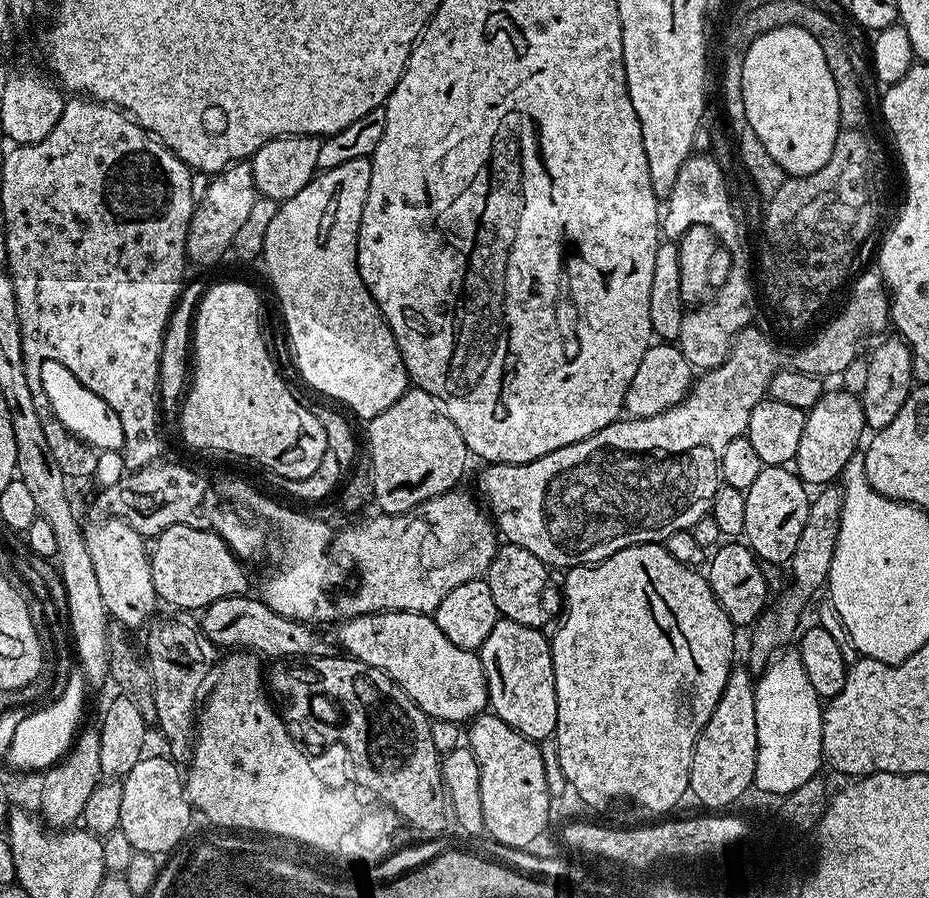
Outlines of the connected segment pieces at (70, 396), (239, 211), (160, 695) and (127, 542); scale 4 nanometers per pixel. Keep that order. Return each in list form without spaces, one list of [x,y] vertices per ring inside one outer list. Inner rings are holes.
[[[42,362],[42,390],[46,390],[48,404],[52,407],[52,415],[58,422],[65,427],[66,431],[71,432],[78,439],[84,440],[85,443],[92,445],[96,450],[112,452],[123,449],[124,438],[122,422],[119,421],[118,414],[94,390],[82,386],[62,362]]]
[[[251,163],[231,164],[209,179],[206,198],[202,198],[192,209],[192,221],[188,231],[188,258],[195,264],[216,264],[229,255],[234,234],[246,222],[246,218],[258,198],[254,186]]]
[[[184,610],[168,615],[172,616],[165,620],[157,619],[147,629],[146,661],[153,674],[155,709],[158,710],[155,727],[164,733],[169,744],[167,755],[173,761],[184,762],[189,759],[194,743],[194,729],[198,719],[196,695],[199,694],[204,679],[213,675],[218,648],[205,634],[201,621],[192,617],[195,615]]]
[[[115,518],[102,519],[106,520],[100,520],[92,525],[89,523],[84,530],[86,546],[94,562],[94,574],[98,578],[98,591],[102,594],[102,602],[106,606],[109,617],[115,623],[117,620],[128,628],[142,627],[143,629],[153,619],[152,611],[155,610],[156,604],[158,605],[149,545],[145,537],[140,536],[127,521]]]

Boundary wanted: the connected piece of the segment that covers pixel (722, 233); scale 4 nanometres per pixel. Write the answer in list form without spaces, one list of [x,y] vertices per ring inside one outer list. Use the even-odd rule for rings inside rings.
[[[711,155],[689,156],[682,170],[678,170],[678,182],[674,182],[672,195],[666,200],[666,211],[662,216],[663,235],[672,238],[684,233],[695,224],[701,224],[713,231],[725,249],[738,247],[740,224],[736,221],[736,212],[732,209],[732,200],[728,197],[728,184],[724,178],[726,172],[717,166]]]

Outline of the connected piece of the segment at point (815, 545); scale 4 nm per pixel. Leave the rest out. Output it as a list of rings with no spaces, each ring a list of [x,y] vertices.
[[[824,486],[817,492],[820,493],[817,496],[815,493],[811,497],[806,526],[802,526],[802,534],[798,538],[798,550],[794,550],[790,561],[792,585],[777,600],[775,597],[771,601],[770,607],[761,612],[759,620],[751,625],[752,645],[748,648],[748,661],[746,661],[746,664],[753,673],[759,674],[763,672],[773,657],[777,655],[778,650],[785,647],[784,639],[787,636],[793,635],[792,637],[795,637],[797,635],[798,629],[801,627],[800,615],[803,614],[804,607],[808,604],[808,599],[819,588],[821,591],[828,583],[830,562],[834,558],[834,546],[838,542],[838,526],[842,518],[844,493],[836,486]]]

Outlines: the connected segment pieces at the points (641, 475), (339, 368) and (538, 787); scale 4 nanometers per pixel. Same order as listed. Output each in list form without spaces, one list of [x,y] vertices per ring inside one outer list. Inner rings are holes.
[[[749,326],[736,336],[736,341],[732,344],[732,349],[728,352],[728,357],[718,365],[717,368],[709,368],[703,373],[704,376],[695,381],[688,389],[681,404],[675,404],[670,410],[662,414],[654,414],[650,418],[621,418],[614,421],[610,426],[598,430],[590,438],[582,442],[574,442],[570,446],[562,446],[562,450],[554,450],[542,458],[534,458],[525,464],[490,464],[485,463],[484,469],[480,472],[480,492],[483,503],[490,513],[499,535],[507,543],[514,546],[522,546],[522,550],[530,550],[534,558],[538,558],[549,569],[561,568],[567,570],[577,568],[580,564],[600,564],[606,558],[610,558],[618,550],[629,548],[635,544],[659,544],[665,542],[675,532],[687,532],[696,525],[698,518],[709,515],[714,502],[714,494],[718,494],[721,486],[720,467],[722,466],[722,453],[726,446],[734,442],[734,438],[745,435],[750,422],[750,410],[758,406],[760,400],[769,395],[768,383],[774,378],[774,374],[781,371],[784,356],[772,345],[772,340],[757,326]]]
[[[366,156],[354,158],[350,162],[342,162],[342,166],[334,166],[333,168],[317,171],[311,182],[306,186],[302,186],[302,190],[298,190],[298,194],[294,194],[294,198],[283,201],[277,207],[274,218],[266,230],[266,246],[262,257],[262,264],[268,267],[268,276],[272,279],[272,288],[276,291],[277,298],[280,299],[280,312],[284,315],[284,328],[288,331],[288,344],[292,347],[292,356],[296,359],[296,368],[300,371],[301,378],[314,391],[321,392],[324,396],[329,396],[329,398],[324,397],[329,401],[337,400],[337,402],[332,402],[335,402],[337,405],[345,404],[345,406],[340,406],[347,409],[353,417],[355,417],[354,415],[361,416],[361,421],[364,422],[372,420],[378,414],[382,414],[382,410],[386,410],[386,406],[394,406],[394,402],[398,402],[398,398],[402,398],[402,394],[408,391],[410,387],[408,371],[402,362],[402,354],[398,350],[398,342],[394,338],[394,334],[390,330],[390,326],[378,306],[378,302],[374,302],[370,290],[362,282],[360,271],[358,270],[358,262],[356,261],[356,243],[360,233],[362,210],[366,206],[366,194],[370,190],[371,173],[372,161]]]
[[[481,714],[471,721],[466,732],[467,747],[478,758],[482,782],[482,818],[485,833],[508,848],[524,850],[528,842],[545,835],[548,811],[554,808],[554,797],[546,786],[546,766],[537,741],[527,740],[502,718]]]

